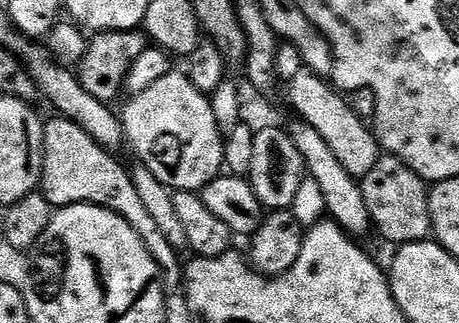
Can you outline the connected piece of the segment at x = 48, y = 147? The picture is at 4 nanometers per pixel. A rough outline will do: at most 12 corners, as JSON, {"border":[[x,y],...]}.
{"border":[[69,119],[45,123],[40,192],[55,208],[114,211],[183,287],[182,256],[147,213],[132,174]]}

